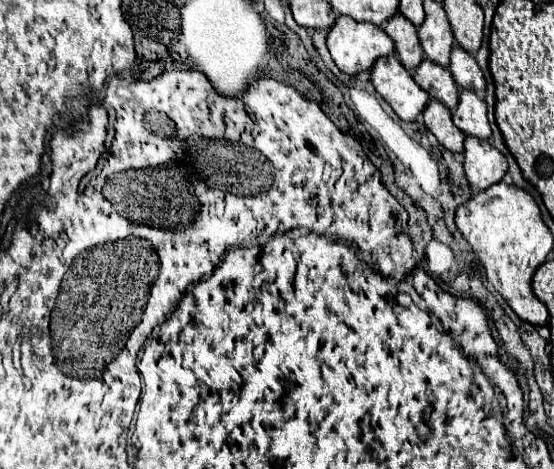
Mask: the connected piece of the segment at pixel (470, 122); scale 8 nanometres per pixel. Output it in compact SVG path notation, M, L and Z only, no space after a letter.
M461 91L459 105L453 111L453 123L465 133L479 139L491 137L491 127L487 121L487 103L473 91Z

